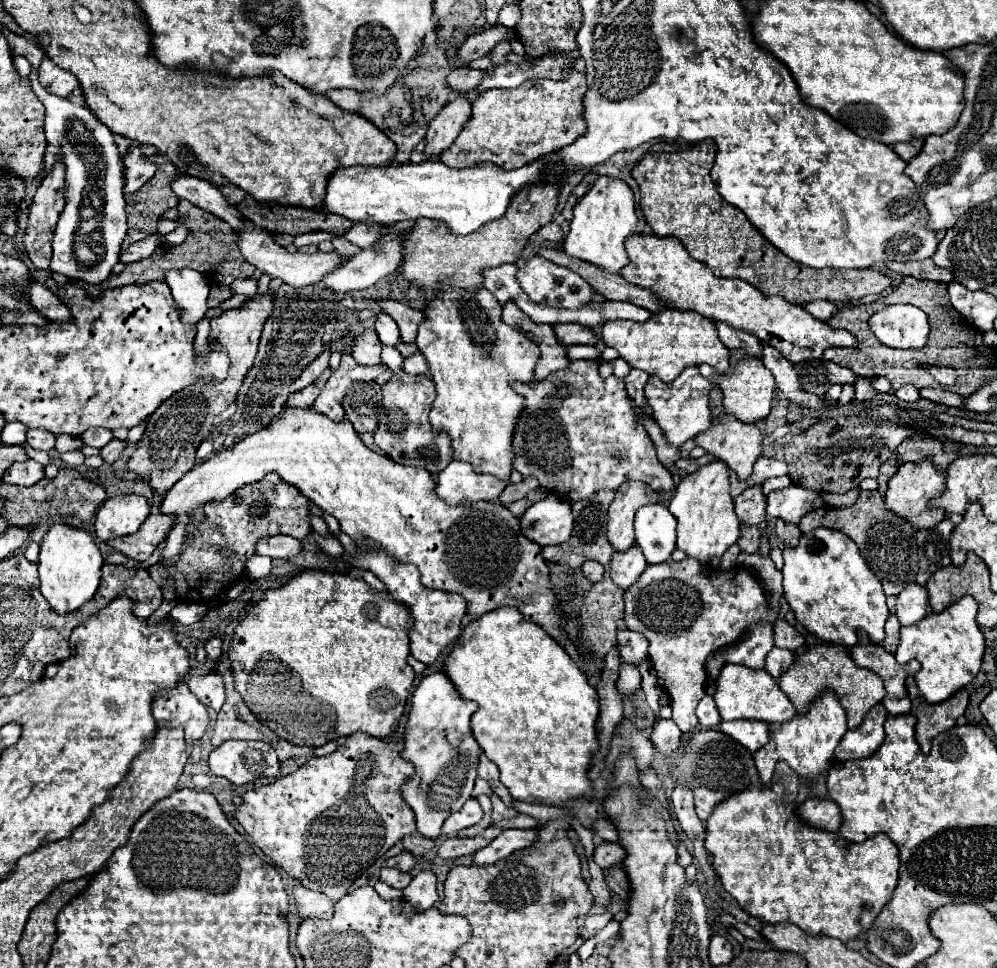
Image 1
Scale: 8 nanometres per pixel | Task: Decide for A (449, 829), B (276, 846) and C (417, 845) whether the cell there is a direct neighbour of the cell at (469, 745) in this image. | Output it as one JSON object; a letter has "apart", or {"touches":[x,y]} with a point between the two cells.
{"A":{"touches":[451,814]},"B":{"touches":[404,783]},"C":{"touches":[425,835]}}

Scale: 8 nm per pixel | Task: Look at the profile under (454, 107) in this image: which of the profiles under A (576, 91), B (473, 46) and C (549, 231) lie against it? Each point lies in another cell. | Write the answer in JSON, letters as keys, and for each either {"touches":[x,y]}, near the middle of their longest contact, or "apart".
{"A":{"touches":[460,131]},"B":"apart","C":"apart"}

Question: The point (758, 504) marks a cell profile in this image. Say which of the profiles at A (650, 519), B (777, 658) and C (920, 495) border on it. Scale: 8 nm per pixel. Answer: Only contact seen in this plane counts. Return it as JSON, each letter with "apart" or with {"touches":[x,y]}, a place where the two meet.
{"A":"apart","B":"apart","C":"apart"}

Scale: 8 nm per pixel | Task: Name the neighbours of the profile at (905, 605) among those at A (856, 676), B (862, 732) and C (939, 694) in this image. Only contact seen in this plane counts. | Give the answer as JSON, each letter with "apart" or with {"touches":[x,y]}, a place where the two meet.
{"A":"apart","B":"apart","C":{"touches":[915,622]}}

